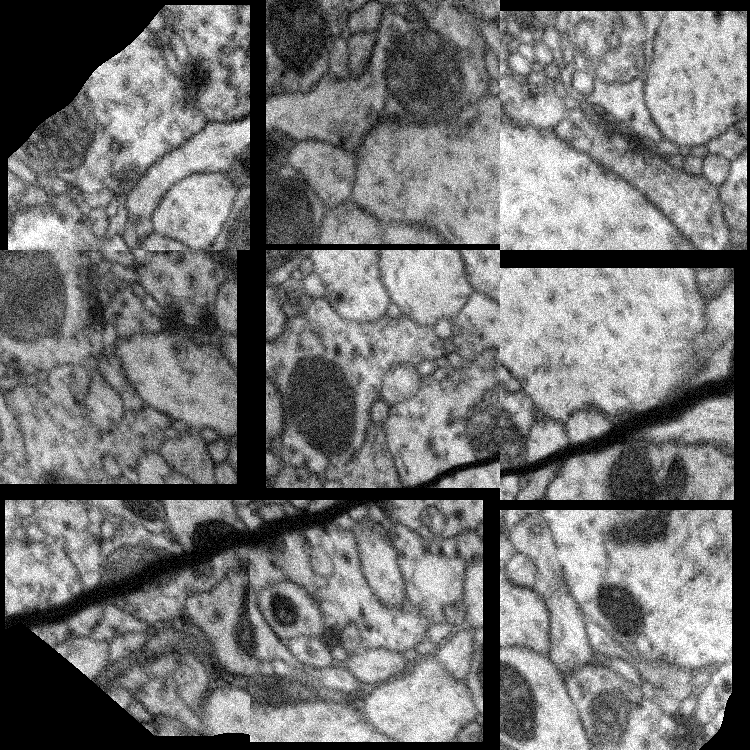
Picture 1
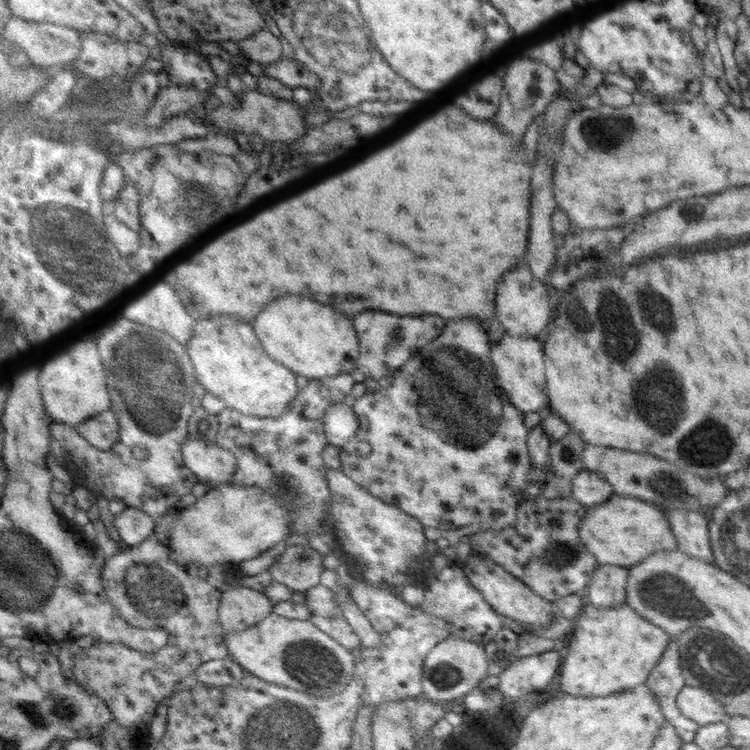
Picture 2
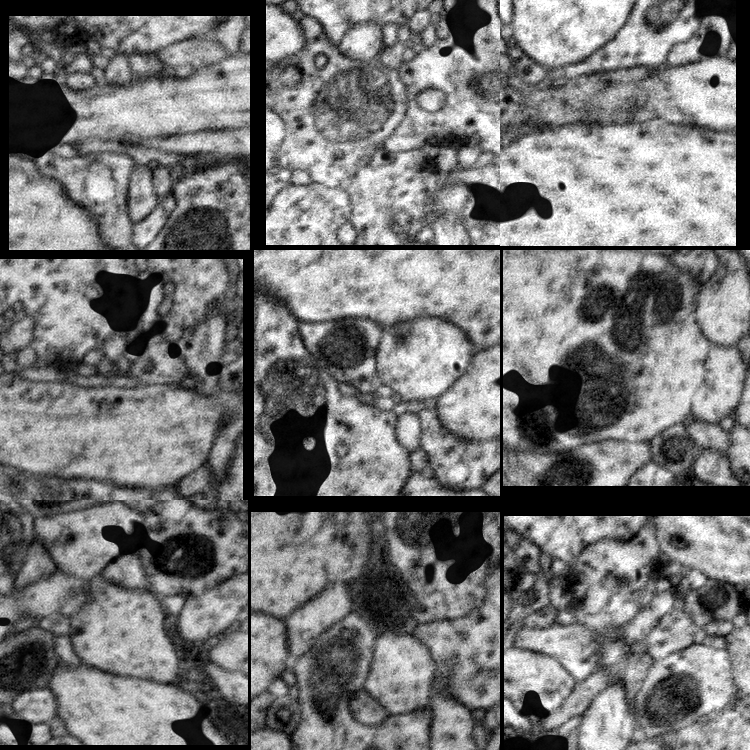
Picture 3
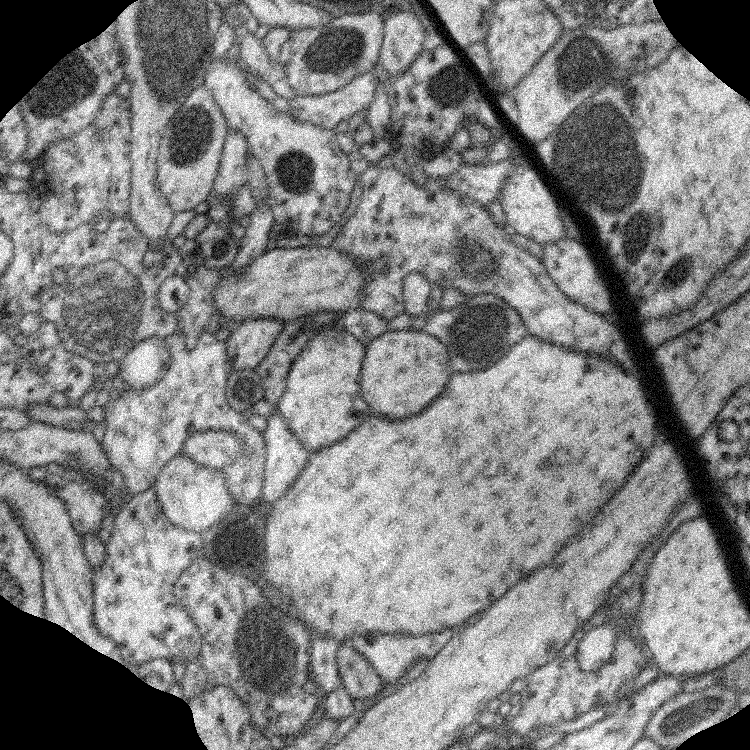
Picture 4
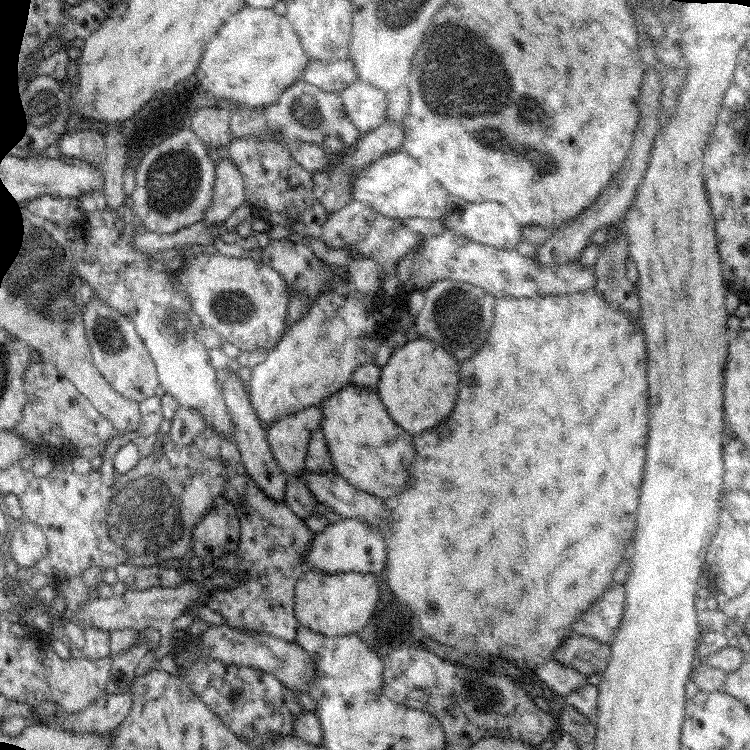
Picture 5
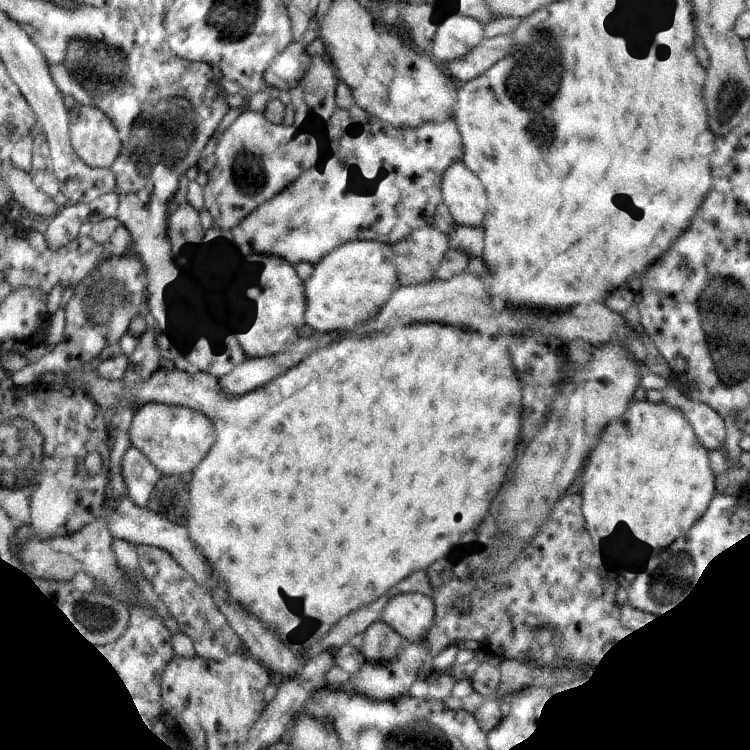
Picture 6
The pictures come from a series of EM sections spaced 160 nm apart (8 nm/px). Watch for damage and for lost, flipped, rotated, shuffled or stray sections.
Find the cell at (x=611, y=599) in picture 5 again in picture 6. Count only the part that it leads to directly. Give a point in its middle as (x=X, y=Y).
(x=411, y=614)

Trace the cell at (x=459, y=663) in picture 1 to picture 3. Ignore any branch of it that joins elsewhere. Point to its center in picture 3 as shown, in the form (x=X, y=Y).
(x=127, y=570)

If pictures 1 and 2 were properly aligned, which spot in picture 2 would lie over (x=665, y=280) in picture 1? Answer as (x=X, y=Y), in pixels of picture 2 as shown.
(x=491, y=132)

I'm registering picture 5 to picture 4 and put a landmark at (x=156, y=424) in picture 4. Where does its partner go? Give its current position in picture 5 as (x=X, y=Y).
(x=262, y=582)

